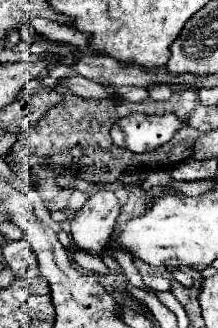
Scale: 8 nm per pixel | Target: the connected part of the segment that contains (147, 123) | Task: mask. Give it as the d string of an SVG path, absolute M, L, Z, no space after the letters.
M171 113L163 116L133 114L113 124L111 138L119 148L141 154L167 144L181 126L183 122Z

